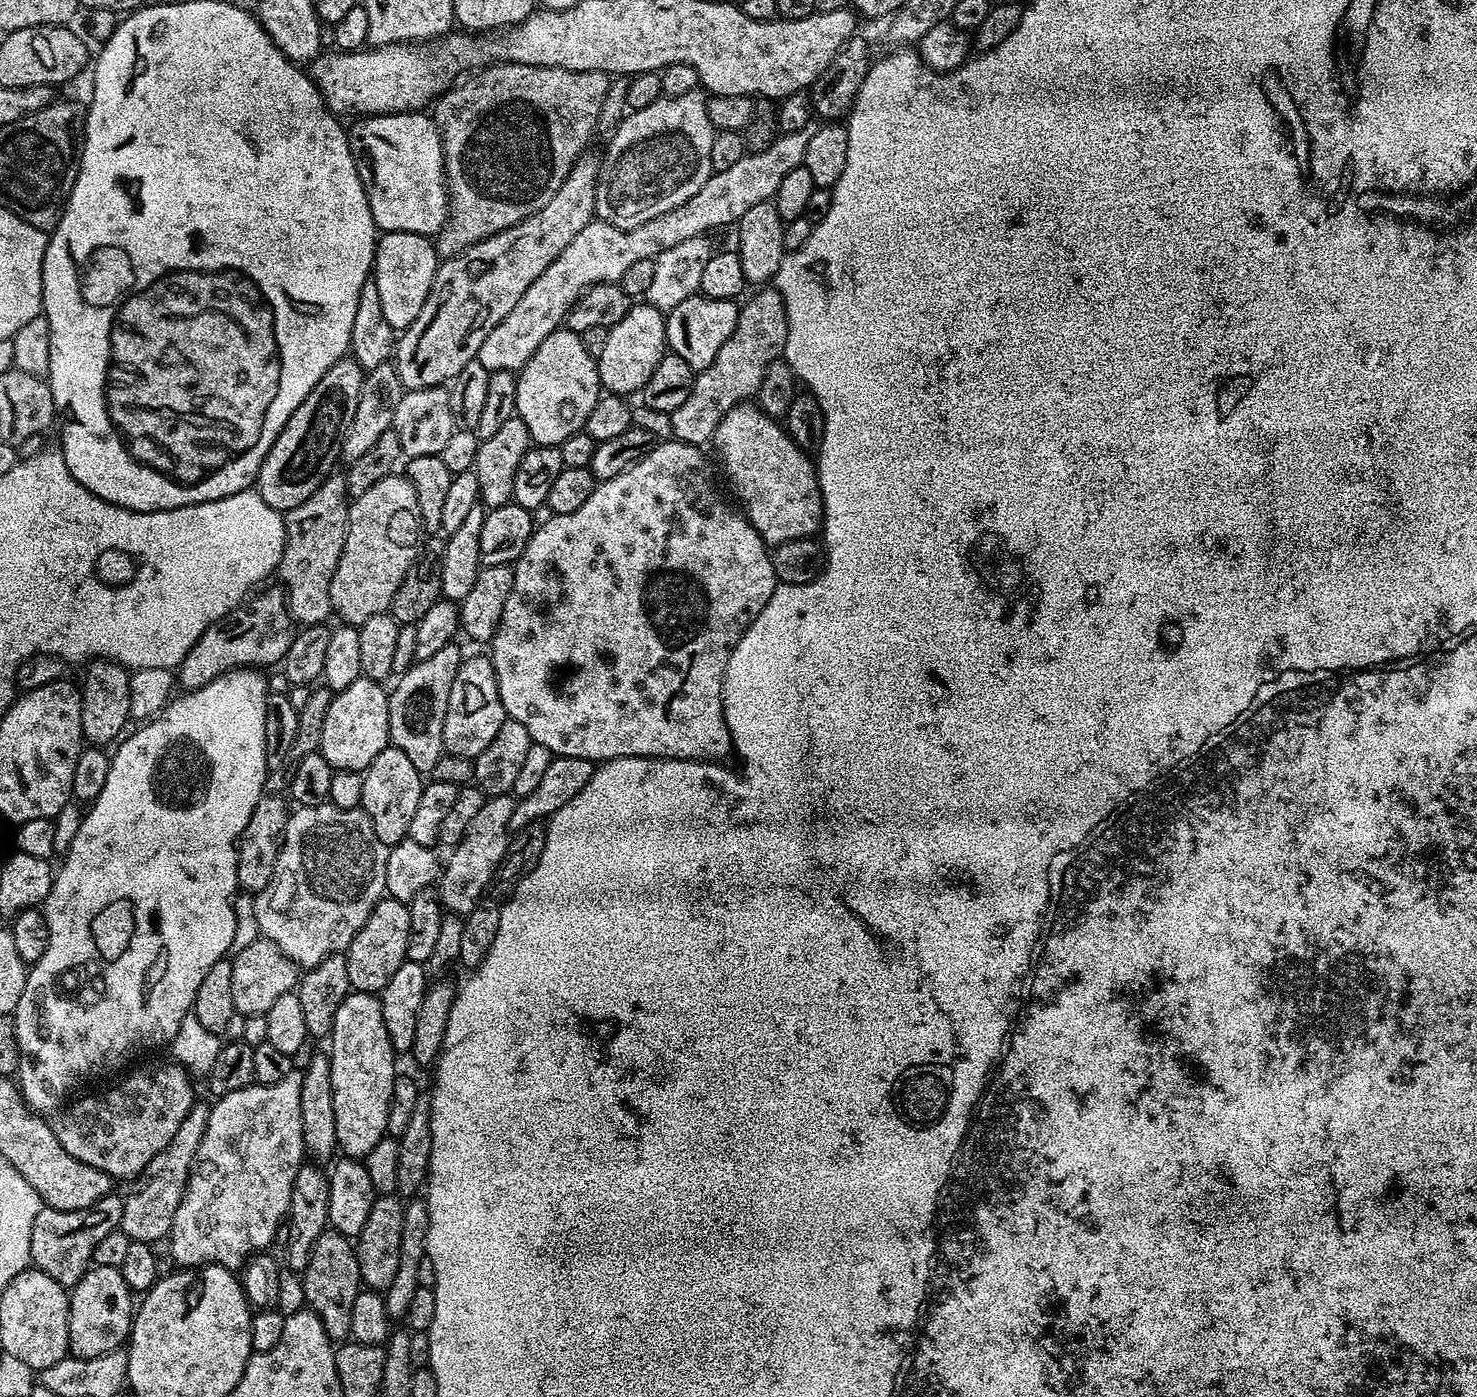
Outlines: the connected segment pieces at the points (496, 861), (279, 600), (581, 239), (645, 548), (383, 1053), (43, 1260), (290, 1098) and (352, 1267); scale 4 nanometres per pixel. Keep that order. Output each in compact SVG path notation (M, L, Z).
M511 795L489 796L485 799L482 810L474 822L470 822L470 830L451 849L448 861L443 861L442 875L438 880L438 895L441 904L449 913L465 918L485 899L484 891L494 884L500 863L508 852L512 815L516 809L516 800Z
M275 587L265 592L257 591L240 607L227 612L218 623L211 624L202 638L194 642L184 661L178 665L178 684L181 689L201 688L234 668L256 670L261 667L259 664L279 665L283 661L286 650L290 650L294 621L288 612L288 597L284 595L283 587Z
M807 124L797 132L785 132L777 135L776 141L766 150L745 154L730 170L713 172L711 178L682 206L674 206L666 214L658 214L658 218L650 218L650 222L642 222L642 226L619 228L607 224L605 220L593 218L578 233L578 238L546 266L546 270L518 298L518 306L490 330L490 334L482 342L478 359L488 372L506 370L519 373L520 369L530 362L534 350L546 342L551 332L557 331L565 323L568 311L575 306L579 296L588 289L589 284L614 284L634 266L634 262L655 260L662 250L670 250L670 246L678 246L678 242L686 242L686 238L694 238L712 234L715 228L724 228L727 224L735 225L755 204L769 203L775 197L782 178L790 174L790 170L801 167L804 163L806 146L810 146L810 138L815 134L817 125Z
M675 438L665 439L657 443L642 459L636 464L631 464L622 474L618 474L609 480L601 480L596 485L594 494L590 494L590 499L574 514L562 514L553 516L550 522L537 527L533 531L530 542L520 559L514 565L514 590L510 590L510 598L506 598L506 610L502 610L502 622L498 622L498 630L494 638L490 641L490 659L494 670L496 671L496 681L498 682L498 694L502 698L502 706L506 713L507 719L522 722L526 726L526 734L534 744L546 746L553 756L573 756L574 758L586 758L593 762L607 762L617 760L623 756L647 756L657 760L698 760L701 762L724 762L729 755L733 755L732 735L724 721L724 675L726 666L730 662L730 654L734 646L742 638L745 630L752 625L752 619L770 602L770 594L774 594L778 583L772 565L772 552L769 545L756 533L747 516L736 512L730 505L724 501L724 496L720 493L720 488L716 485L716 480L712 477L712 468L708 465L708 460L703 456L701 449L695 444L683 444Z
M349 991L348 997L334 1014L334 1026L330 1037L330 1082L334 1082L334 1122L339 1151L348 1158L363 1158L378 1146L388 1130L388 1107L398 1075L398 1053L392 1049L390 1034L386 1034L386 1021L382 1019L379 995L371 992Z
M116 1194L94 1202L94 1206L86 1206L86 1210L54 1210L47 1206L41 1207L30 1230L32 1264L39 1271L50 1274L54 1282L65 1286L78 1283L92 1264L94 1246L98 1246L98 1242L102 1242L106 1234L119 1229L123 1209L124 1201Z
M293 1070L290 1074L286 1074L286 1078L282 1078L282 1082L274 1082L273 1084L255 1083L250 1088L234 1090L234 1094L226 1094L219 1097L215 1101L216 1105L213 1103L209 1107L208 1121L204 1127L204 1133L200 1139L198 1150L192 1159L192 1169L184 1187L182 1202L178 1206L178 1210L174 1210L172 1231L168 1236L168 1245L172 1248L171 1259L173 1261L177 1260L177 1265L180 1268L199 1268L202 1264L220 1264L223 1268L239 1270L243 1268L244 1262L249 1256L263 1253L273 1243L275 1231L278 1230L280 1224L288 1215L294 1178L298 1174L300 1165L305 1163L306 1160L304 1139L302 1138L302 1118L300 1117L301 1086L302 1078L300 1077L300 1072Z
M326 1230L314 1242L310 1262L305 1266L302 1279L305 1290L305 1305L318 1314L322 1326L334 1342L344 1342L351 1337L350 1309L354 1298L362 1290L358 1258L353 1241L340 1232Z

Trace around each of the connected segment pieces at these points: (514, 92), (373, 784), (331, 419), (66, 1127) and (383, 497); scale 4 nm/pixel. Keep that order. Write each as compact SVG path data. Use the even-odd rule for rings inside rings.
M489 64L469 76L472 77L465 84L457 83L447 89L438 101L438 107L444 111L438 116L438 127L444 143L448 219L435 246L444 258L463 252L503 228L513 228L520 220L542 210L558 194L558 186L566 182L574 162L589 147L588 139L600 120L610 80L606 72L571 72L533 64Z
M389 746L380 751L378 758L368 764L363 774L360 808L370 818L374 834L378 834L378 838L389 846L407 840L410 821L414 818L414 809L418 807L418 798L425 786L421 772L414 770L410 758L406 758L402 750Z
M355 358L339 360L334 366L322 374L322 378L310 390L310 394L300 403L298 410L290 414L286 426L278 435L276 441L270 446L270 450L264 455L264 461L260 467L260 474L256 477L255 487L258 489L261 498L278 513L287 514L294 506L302 506L314 490L327 476L333 475L335 464L340 460L340 447L342 438L354 418L354 410L358 410L358 394L362 390L365 369L361 368Z
M175 1062L167 1063L140 1068L117 1088L108 1088L97 1096L73 1099L72 1108L65 1107L54 1120L62 1150L70 1158L78 1158L78 1162L86 1162L86 1166L94 1166L94 1170L102 1170L117 1181L131 1181L139 1176L150 1158L174 1138L178 1126L182 1126L182 1118L190 1114L194 1103L189 1073Z
M393 474L382 478L382 482L374 482L366 494L355 497L348 506L348 529L342 546L342 554L338 566L334 570L334 578L330 582L330 598L333 613L345 624L359 626L376 614L388 612L392 607L394 590L402 586L402 578L406 578L406 570L416 561L421 551L420 507L418 494L408 481L407 475Z

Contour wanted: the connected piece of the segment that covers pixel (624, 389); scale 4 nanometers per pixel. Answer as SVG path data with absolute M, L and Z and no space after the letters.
M647 302L633 303L628 316L622 318L613 328L608 329L606 346L598 357L600 383L609 393L627 397L628 392L639 393L646 386L646 378L654 374L654 366L664 356L668 329L665 313L659 312Z

